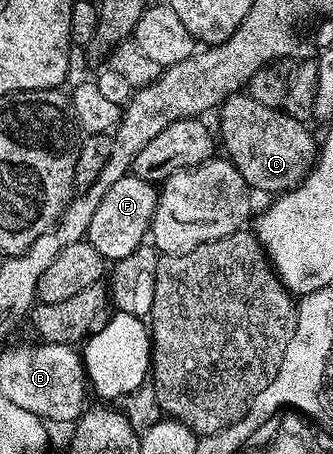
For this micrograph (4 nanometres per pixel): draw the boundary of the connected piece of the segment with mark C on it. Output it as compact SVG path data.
M247 91L228 97L218 106L219 129L217 137L226 160L232 161L241 171L252 190L264 189L278 195L303 182L307 172L317 160L317 137L299 122L298 116L282 108L265 106L253 99Z

